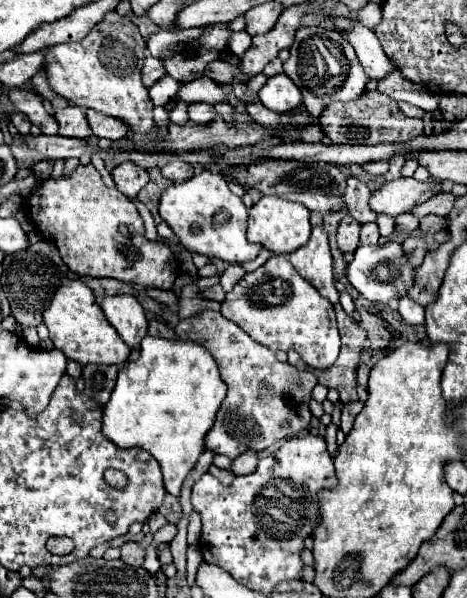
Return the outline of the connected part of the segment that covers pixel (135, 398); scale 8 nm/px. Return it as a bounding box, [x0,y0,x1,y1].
[102,337,226,497]

